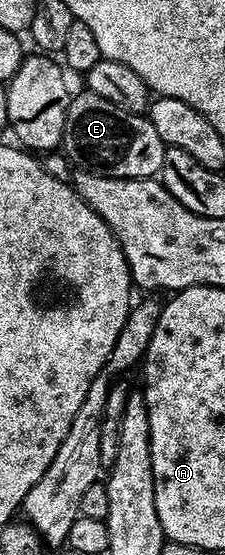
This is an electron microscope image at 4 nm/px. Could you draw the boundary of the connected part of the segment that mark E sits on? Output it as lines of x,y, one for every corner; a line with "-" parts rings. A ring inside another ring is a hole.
81,91
81,95
73,94
69,98
62,144
62,150
73,168
119,179
159,176
165,146
147,114
135,115
133,111
106,101
106,97
98,97
93,91

